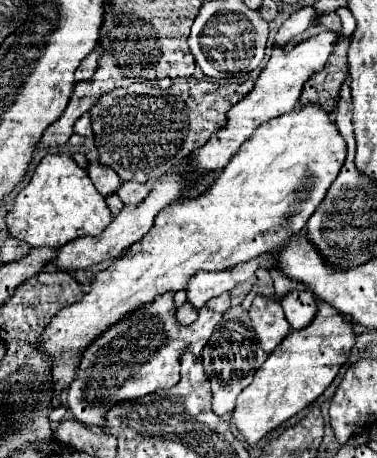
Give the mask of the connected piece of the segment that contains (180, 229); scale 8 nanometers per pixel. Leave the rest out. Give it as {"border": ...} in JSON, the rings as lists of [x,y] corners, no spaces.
{"border":[[[308,103],[300,107],[300,111],[294,109],[282,117],[262,123],[254,131],[254,135],[240,147],[234,159],[222,169],[222,175],[210,185],[204,195],[194,199],[178,199],[166,205],[158,213],[154,227],[108,269],[98,273],[92,281],[92,289],[78,303],[68,305],[58,311],[58,315],[54,315],[54,319],[42,333],[42,339],[36,343],[54,359],[54,403],[60,391],[64,391],[74,379],[74,367],[78,365],[84,349],[110,325],[118,323],[122,317],[126,317],[140,305],[150,303],[154,297],[166,291],[176,293],[180,289],[186,289],[188,279],[200,269],[230,269],[238,263],[250,261],[282,247],[294,233],[304,231],[308,217],[326,197],[330,183],[334,183],[346,159],[346,141],[336,129],[332,117],[332,111],[318,107],[318,103]]]}

